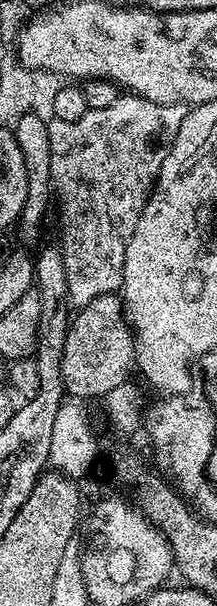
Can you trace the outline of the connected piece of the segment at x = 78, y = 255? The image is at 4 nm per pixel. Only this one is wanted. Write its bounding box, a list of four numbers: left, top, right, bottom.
[48,93,190,308]

